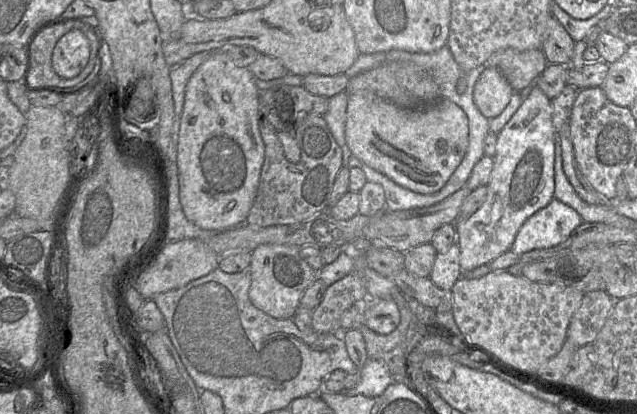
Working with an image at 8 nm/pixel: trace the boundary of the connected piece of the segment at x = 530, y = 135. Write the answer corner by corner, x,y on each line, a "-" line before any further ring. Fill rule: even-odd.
534,84
521,106
497,134
486,200
469,218
455,224
461,252
461,276
488,265
511,250
524,222
554,198
555,137
551,100

